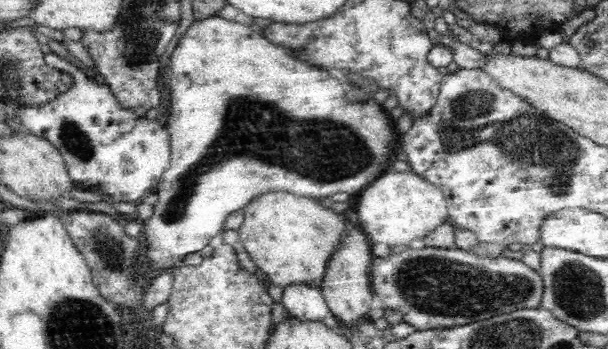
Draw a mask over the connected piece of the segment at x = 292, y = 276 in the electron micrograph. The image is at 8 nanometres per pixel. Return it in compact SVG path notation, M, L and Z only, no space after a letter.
M268 191L252 197L243 207L244 220L238 227L239 239L258 269L265 273L270 283L279 287L289 282L308 282L320 286L330 256L336 248L346 215L337 215L333 209L325 208L314 197L301 196L284 191Z

